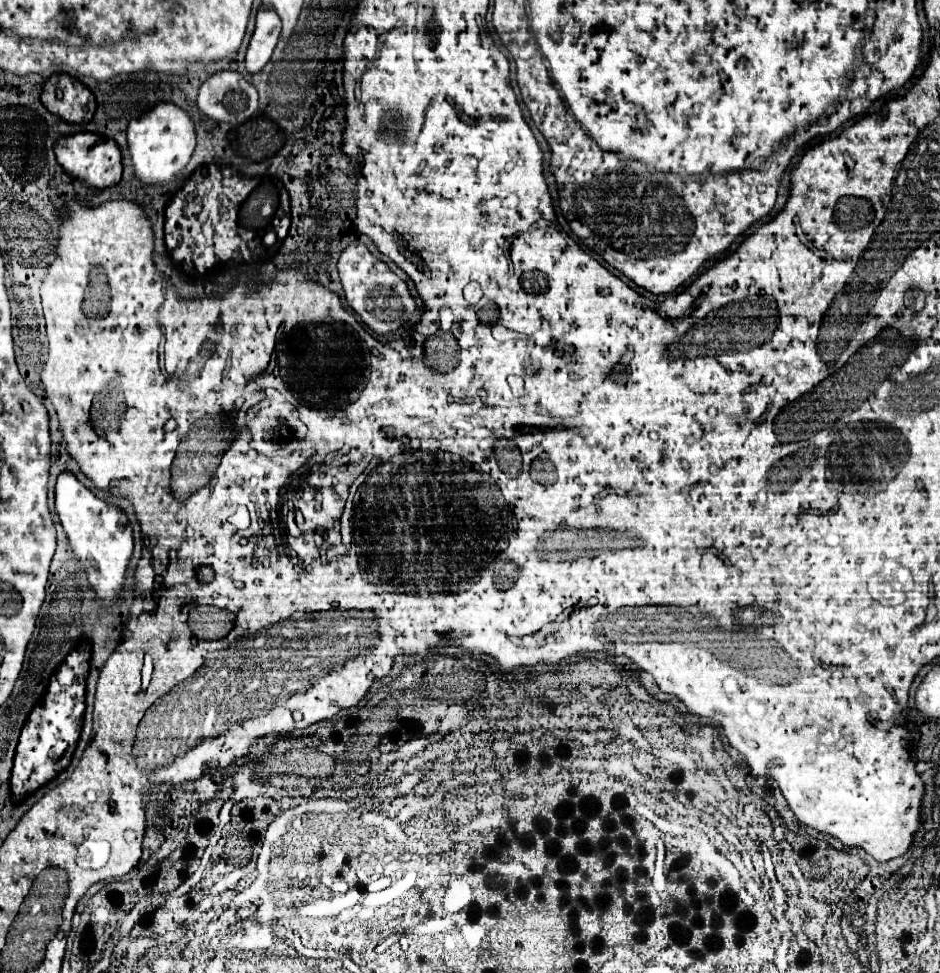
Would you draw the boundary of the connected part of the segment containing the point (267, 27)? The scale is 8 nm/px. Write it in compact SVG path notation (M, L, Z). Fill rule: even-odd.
M261 6L257 12L257 26L245 56L245 66L249 74L259 72L269 62L273 48L279 42L279 30L281 30L281 22L275 10L271 10L271 6Z

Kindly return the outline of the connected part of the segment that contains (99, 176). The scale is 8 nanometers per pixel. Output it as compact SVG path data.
M77 132L71 136L61 136L55 142L55 156L57 156L57 162L69 174L89 182L95 188L107 188L121 180L121 172L123 172L121 150L117 142L111 138L99 138L99 134L91 134L91 132Z

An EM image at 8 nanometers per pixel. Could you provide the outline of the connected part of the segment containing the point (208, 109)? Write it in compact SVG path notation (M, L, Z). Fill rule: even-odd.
M221 70L203 82L197 106L213 120L241 124L255 114L259 94L257 88L239 72Z

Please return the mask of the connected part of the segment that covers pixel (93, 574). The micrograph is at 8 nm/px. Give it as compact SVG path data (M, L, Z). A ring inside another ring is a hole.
M65 470L57 476L57 514L67 532L71 550L77 554L79 562L87 568L87 582L97 592L103 606L113 606L119 602L119 592L123 588L125 570L133 554L133 528L125 512L105 500L97 498L87 486L83 486L73 472Z

